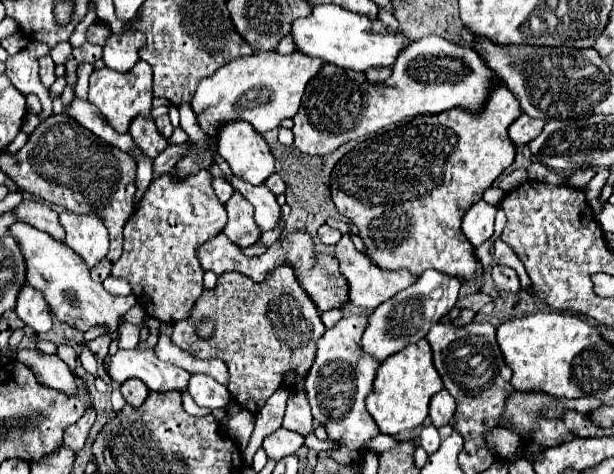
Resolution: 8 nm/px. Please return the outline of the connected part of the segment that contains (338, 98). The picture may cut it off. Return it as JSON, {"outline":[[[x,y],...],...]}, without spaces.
{"outline":[[[440,36],[414,40],[412,48],[392,66],[392,76],[382,84],[370,84],[362,72],[324,64],[308,82],[300,110],[292,118],[294,146],[304,154],[324,156],[344,142],[378,132],[404,118],[440,114],[452,108],[478,114],[496,86],[496,80],[496,74],[472,48],[452,44]]]}

